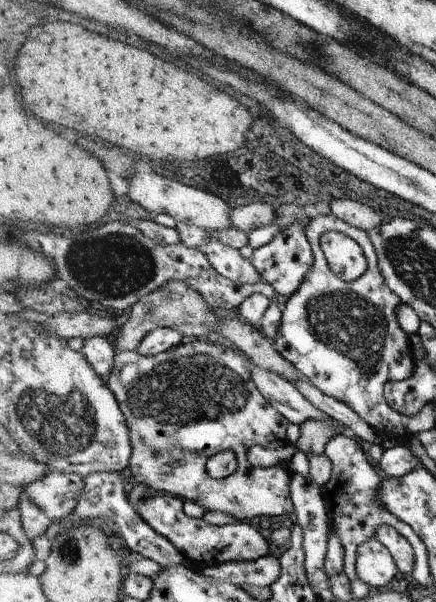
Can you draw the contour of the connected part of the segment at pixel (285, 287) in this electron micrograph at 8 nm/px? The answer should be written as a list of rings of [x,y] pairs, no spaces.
[[[295,221],[289,227],[283,226],[283,231],[277,233],[277,237],[273,241],[255,248],[253,256],[249,259],[261,275],[261,279],[270,283],[274,290],[283,297],[290,297],[295,293],[297,287],[301,285],[305,273],[313,265],[314,257],[305,231],[305,225],[301,225],[299,221]]]

